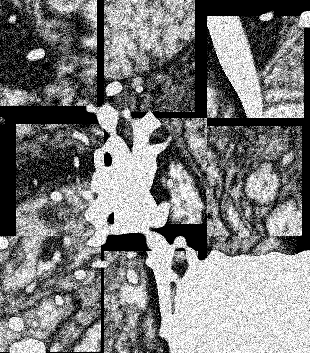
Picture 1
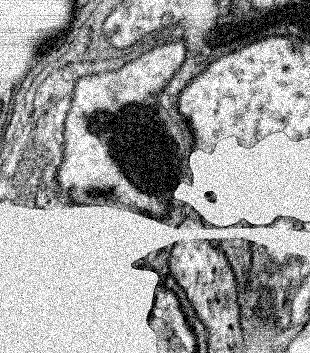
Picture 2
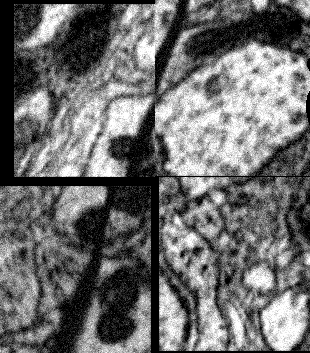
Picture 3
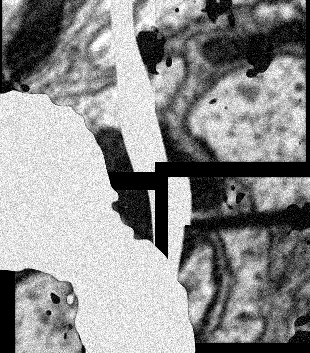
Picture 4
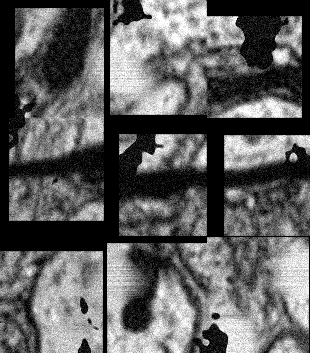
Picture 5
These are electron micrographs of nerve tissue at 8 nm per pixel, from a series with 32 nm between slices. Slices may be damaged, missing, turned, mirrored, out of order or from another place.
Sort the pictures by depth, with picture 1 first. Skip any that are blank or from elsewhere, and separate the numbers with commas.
1, 3, 5, 4, 2

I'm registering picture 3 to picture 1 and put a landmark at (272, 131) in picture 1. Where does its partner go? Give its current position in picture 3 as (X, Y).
(263, 228)

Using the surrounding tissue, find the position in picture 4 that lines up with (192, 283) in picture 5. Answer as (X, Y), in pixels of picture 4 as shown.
(221, 262)

